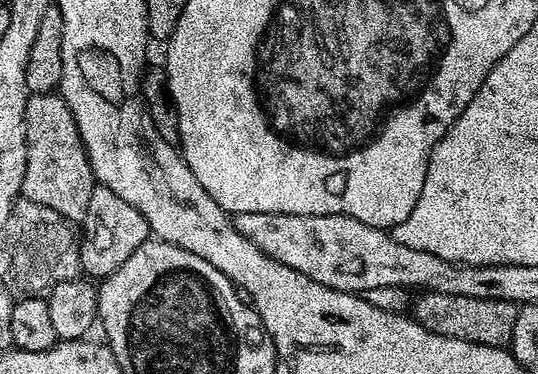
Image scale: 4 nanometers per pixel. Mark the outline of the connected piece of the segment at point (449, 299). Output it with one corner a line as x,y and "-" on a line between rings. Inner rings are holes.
423,291
422,297
414,304
413,319
423,324
428,330
436,334
444,334
448,338
460,338
468,342
476,342
493,348
506,348
514,337
516,320
518,318
519,305
511,300
489,300
488,298
464,298
456,294
440,294
439,292

